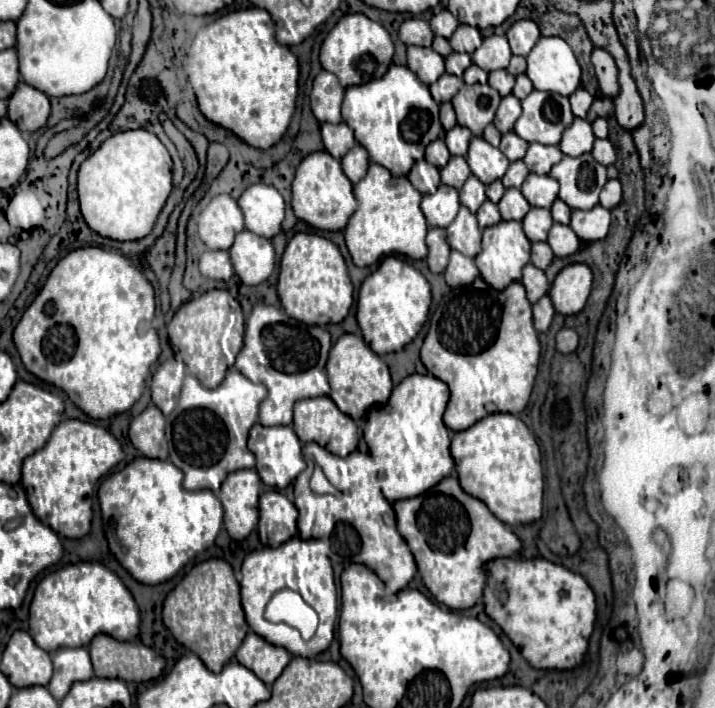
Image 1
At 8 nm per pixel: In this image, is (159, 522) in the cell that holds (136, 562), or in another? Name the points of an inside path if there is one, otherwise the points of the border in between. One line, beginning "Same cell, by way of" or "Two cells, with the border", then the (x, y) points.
Same cell, by way of (140, 573), (151, 565), (156, 528)

